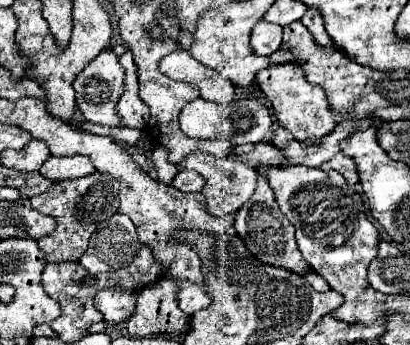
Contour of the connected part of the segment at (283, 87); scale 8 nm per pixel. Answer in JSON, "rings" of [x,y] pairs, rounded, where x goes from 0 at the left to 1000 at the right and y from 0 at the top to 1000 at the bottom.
{"rings":[[[722,177],[654,188],[634,212],[624,212],[624,241],[634,246],[639,270],[659,293],[663,328],[678,345],[678,357],[693,362],[741,420],[780,414],[795,391],[805,391],[844,345],[834,328],[820,328],[800,304],[795,270],[776,246],[766,246],[746,229],[746,212],[737,206],[732,183],[722,183]]]}

